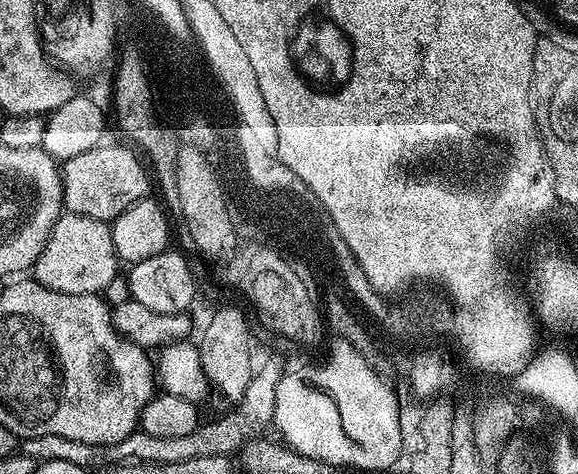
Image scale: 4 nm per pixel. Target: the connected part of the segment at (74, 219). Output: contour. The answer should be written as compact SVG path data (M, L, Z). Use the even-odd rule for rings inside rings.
M63 212L53 225L44 250L37 256L33 277L45 288L53 288L57 292L99 294L117 275L120 266L119 259L115 257L113 236L108 223L93 220L89 216Z

